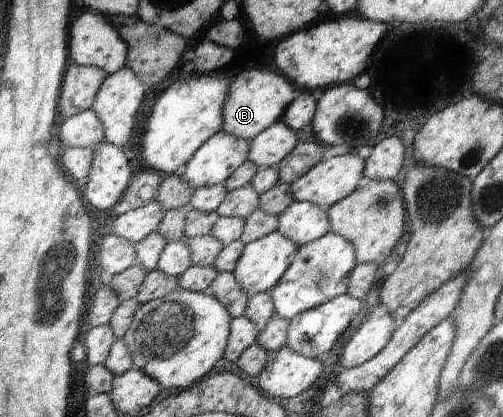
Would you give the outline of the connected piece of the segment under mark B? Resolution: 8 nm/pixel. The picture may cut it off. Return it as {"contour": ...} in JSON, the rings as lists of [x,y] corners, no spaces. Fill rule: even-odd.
{"contour":[[[247,70],[229,75],[228,90],[222,105],[222,131],[252,140],[271,124],[281,121],[287,106],[298,96],[299,90],[288,78],[273,71]]]}

